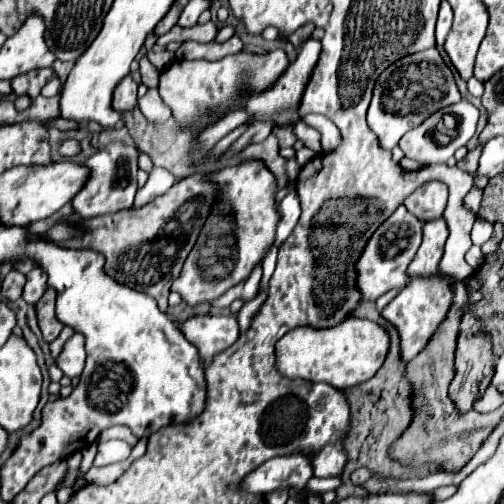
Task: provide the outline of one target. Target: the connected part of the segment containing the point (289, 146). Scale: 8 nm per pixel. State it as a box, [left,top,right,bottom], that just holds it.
[273,126,296,154]

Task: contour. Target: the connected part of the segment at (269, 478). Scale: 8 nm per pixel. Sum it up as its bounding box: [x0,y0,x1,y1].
[239,454,313,494]

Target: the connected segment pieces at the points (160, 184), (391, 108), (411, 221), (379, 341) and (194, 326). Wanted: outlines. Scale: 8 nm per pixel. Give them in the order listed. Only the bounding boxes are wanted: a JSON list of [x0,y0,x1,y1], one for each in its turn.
[[133,166,175,208],[367,48,461,150],[355,206,423,302],[275,316,387,388],[179,314,239,368]]

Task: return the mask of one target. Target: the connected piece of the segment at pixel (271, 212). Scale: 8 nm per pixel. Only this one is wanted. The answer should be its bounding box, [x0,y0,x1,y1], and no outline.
[171,158,281,306]

